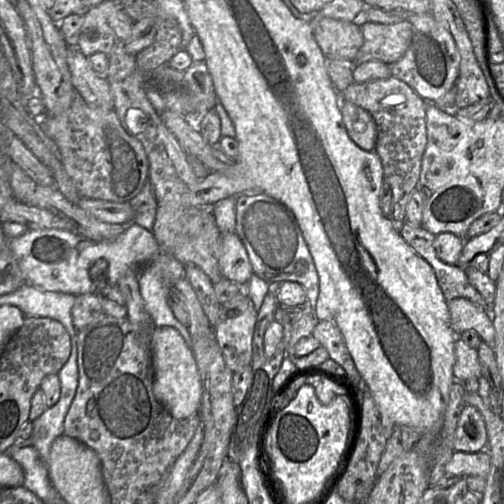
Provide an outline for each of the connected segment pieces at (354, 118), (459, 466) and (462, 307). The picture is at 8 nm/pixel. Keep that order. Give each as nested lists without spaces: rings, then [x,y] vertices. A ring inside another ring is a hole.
[[[341,101],[343,122],[349,137],[363,150],[373,151],[377,139],[377,127],[372,115],[362,107]]]
[[[487,449],[477,453],[454,451],[445,465],[447,476],[480,476],[487,478],[491,456]]]
[[[454,298],[446,301],[451,326],[458,335],[466,330],[474,330],[482,341],[494,347],[495,329],[489,309],[476,305],[466,298]]]

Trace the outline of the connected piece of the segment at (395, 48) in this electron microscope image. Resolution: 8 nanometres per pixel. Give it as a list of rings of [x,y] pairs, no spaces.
[[[408,20],[393,24],[366,22],[361,26],[363,44],[352,65],[371,60],[395,63],[406,52],[412,37]]]

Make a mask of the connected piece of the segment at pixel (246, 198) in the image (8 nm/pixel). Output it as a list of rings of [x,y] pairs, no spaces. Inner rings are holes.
[[[240,194],[219,200],[210,208],[220,233],[236,232],[247,250],[254,274],[245,292],[257,311],[266,295],[273,291],[272,285],[285,281],[301,284],[306,291],[308,307],[315,309],[319,296],[318,272],[298,221],[285,204],[266,194]],[[299,261],[306,263],[304,272],[297,271]]]

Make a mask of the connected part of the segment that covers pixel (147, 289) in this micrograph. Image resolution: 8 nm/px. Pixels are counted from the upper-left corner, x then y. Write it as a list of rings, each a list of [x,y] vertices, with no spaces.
[[[160,248],[158,258],[140,273],[139,289],[155,326],[175,328],[192,349],[192,337],[188,328],[175,317],[168,304],[173,283],[183,277],[185,277],[185,265]]]

